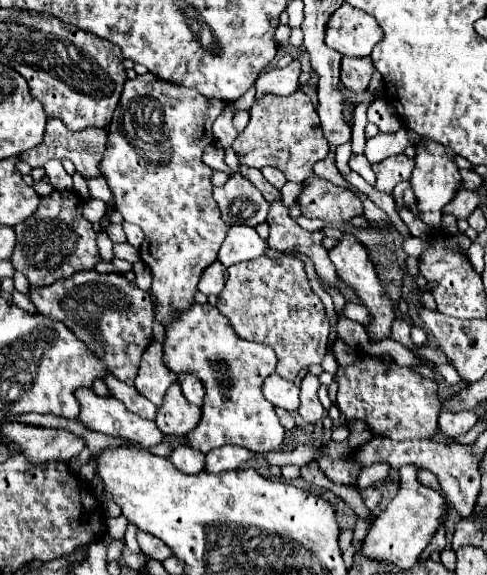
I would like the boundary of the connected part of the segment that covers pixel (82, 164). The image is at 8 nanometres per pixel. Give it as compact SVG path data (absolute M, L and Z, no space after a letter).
M48 119L46 123L46 133L40 145L24 151L20 157L20 161L26 161L30 167L44 167L48 159L70 159L76 167L76 171L84 177L84 179L92 179L100 175L100 161L102 161L102 153L106 149L106 139L108 137L108 129L98 129L98 127L88 127L82 131L68 131L66 125L60 119Z

